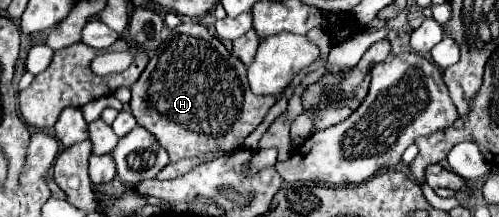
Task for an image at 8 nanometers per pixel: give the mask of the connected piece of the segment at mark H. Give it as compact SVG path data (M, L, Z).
M181 23L169 31L169 37L161 43L161 47L157 47L157 51L153 51L145 71L131 87L131 95L133 117L141 127L153 133L161 147L165 147L171 163L185 157L205 157L207 153L227 151L241 145L277 101L273 95L259 97L251 93L245 65L199 23Z

